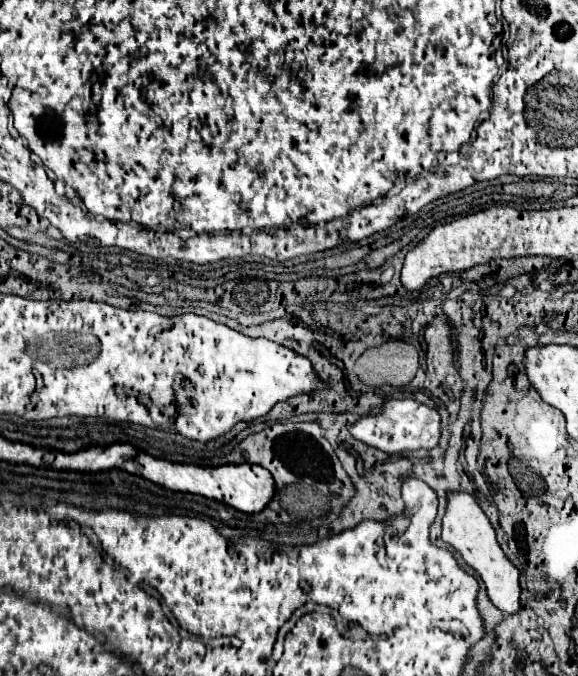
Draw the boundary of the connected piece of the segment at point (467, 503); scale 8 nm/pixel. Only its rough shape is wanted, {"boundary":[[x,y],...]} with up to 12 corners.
{"boundary":[[470,494],[448,496],[442,540],[492,604],[520,610],[520,572]]}

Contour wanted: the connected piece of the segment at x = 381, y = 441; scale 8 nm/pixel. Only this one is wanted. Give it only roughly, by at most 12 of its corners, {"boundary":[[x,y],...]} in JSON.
{"boundary":[[388,400],[350,434],[390,455],[434,448],[440,416]]}

